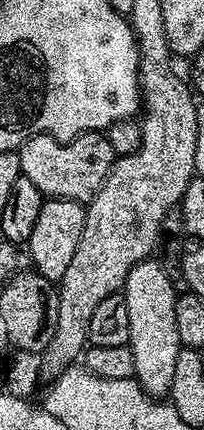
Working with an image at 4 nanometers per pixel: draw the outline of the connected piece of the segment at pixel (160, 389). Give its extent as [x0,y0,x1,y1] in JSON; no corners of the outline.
[123,260,183,400]

